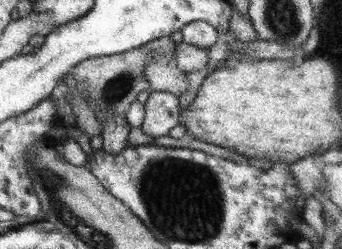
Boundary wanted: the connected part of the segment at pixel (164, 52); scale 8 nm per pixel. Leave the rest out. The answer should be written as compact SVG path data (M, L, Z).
M163 37L146 45L155 57L144 66L144 78L150 84L151 92L171 93L178 98L188 90L187 73L178 68L176 43Z

